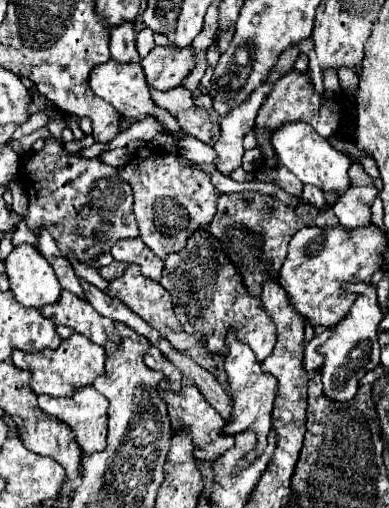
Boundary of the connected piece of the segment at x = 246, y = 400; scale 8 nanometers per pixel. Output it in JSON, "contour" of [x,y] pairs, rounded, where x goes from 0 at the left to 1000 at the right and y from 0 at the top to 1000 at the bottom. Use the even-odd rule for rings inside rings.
{"contour":[[[596,648],[581,661],[581,677],[586,697],[581,697],[576,724],[581,724],[586,748],[591,748],[591,772],[596,772],[596,787],[607,795],[607,811],[602,811],[602,827],[581,831],[576,850],[607,858],[627,846],[653,846],[663,858],[668,886],[679,886],[679,874],[684,874],[684,862],[694,850],[694,835],[699,835],[699,803],[704,803],[704,787],[710,787],[710,772],[715,772],[715,748],[699,736],[674,728],[668,713],[658,709],[658,701],[643,689],[643,681],[609,669]]]}

